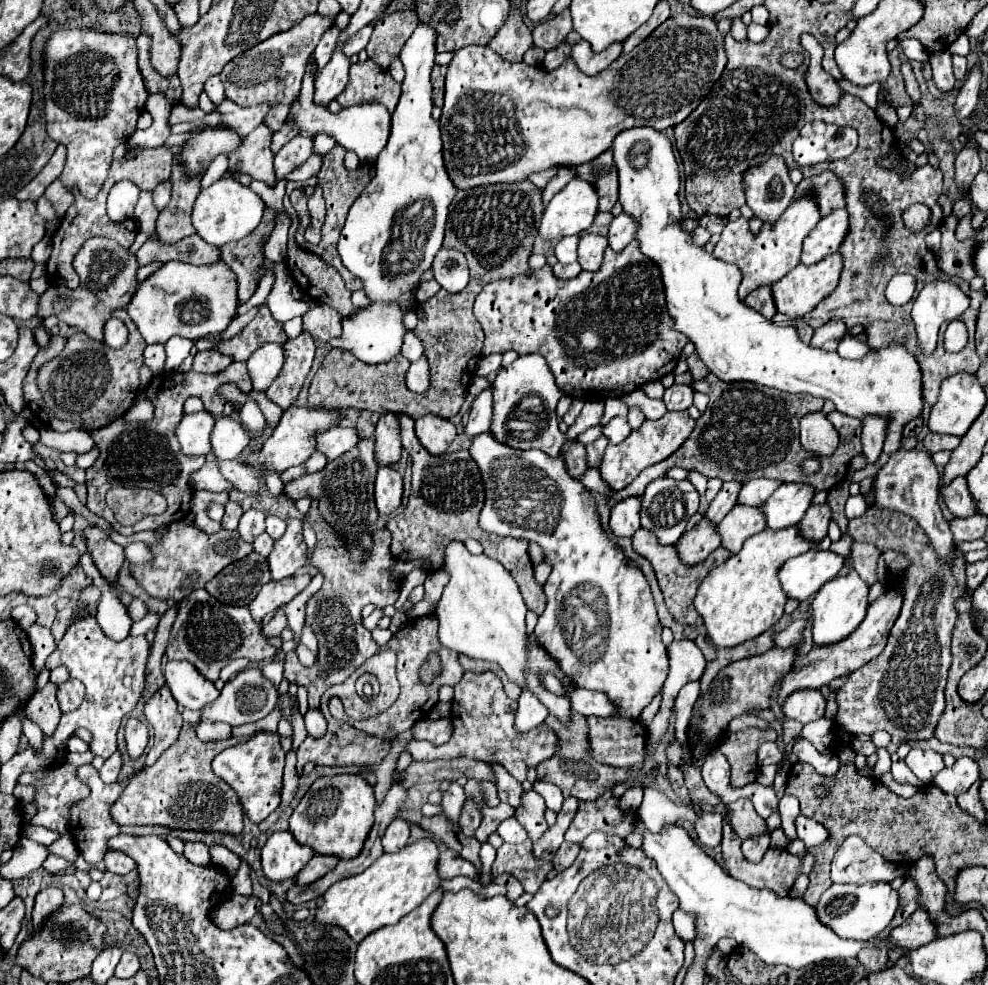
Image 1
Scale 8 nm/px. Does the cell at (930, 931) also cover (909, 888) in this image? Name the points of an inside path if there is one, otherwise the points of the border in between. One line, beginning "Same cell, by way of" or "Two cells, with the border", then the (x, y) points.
Two cells, with the border (890, 936), (891, 931), (895, 927), (902, 925), (911, 916), (911, 913), (914, 913), (920, 906)

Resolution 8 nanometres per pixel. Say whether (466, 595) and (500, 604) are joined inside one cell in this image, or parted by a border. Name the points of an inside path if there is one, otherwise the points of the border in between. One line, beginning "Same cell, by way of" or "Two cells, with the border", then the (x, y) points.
Same cell, by way of (483, 602)

